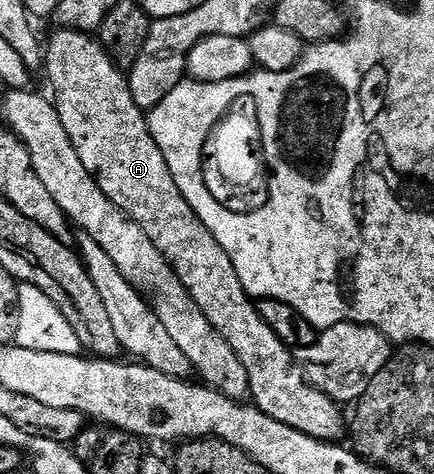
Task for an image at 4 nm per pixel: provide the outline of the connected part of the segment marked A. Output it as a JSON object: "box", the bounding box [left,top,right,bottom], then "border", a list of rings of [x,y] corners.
{"box":[44,29,348,443],"border":[[[58,29],[55,30],[55,32],[55,35],[50,39],[50,43],[48,39],[48,46],[44,51],[44,72],[46,71],[47,77],[50,78],[50,87],[54,90],[52,102],[58,109],[58,116],[64,125],[64,133],[68,133],[68,137],[72,141],[72,145],[80,157],[80,161],[84,161],[84,169],[88,169],[88,173],[91,177],[98,182],[98,188],[103,191],[104,194],[106,194],[109,199],[129,217],[129,219],[136,221],[136,225],[140,225],[140,229],[144,229],[144,233],[148,233],[148,237],[152,237],[156,249],[160,249],[160,253],[164,253],[164,257],[170,263],[170,268],[180,277],[184,289],[188,289],[192,301],[196,301],[196,305],[200,305],[200,313],[204,313],[204,317],[208,317],[208,321],[212,321],[212,329],[216,329],[216,333],[220,333],[220,337],[224,337],[224,341],[228,341],[228,345],[232,345],[232,353],[236,353],[236,357],[240,357],[240,365],[244,365],[244,373],[248,373],[248,385],[250,386],[249,398],[252,400],[253,406],[259,407],[268,417],[272,417],[276,421],[280,421],[284,425],[288,425],[292,429],[296,429],[308,437],[319,439],[321,443],[341,440],[341,435],[345,436],[348,431],[347,420],[345,418],[342,420],[343,408],[335,403],[333,399],[329,399],[323,391],[316,389],[312,384],[307,383],[301,371],[292,366],[291,352],[284,345],[284,341],[280,341],[280,337],[276,337],[276,333],[272,333],[272,329],[268,329],[268,325],[260,317],[257,306],[252,302],[249,293],[244,289],[244,285],[240,285],[240,277],[236,273],[236,269],[232,265],[228,253],[224,253],[220,241],[216,241],[216,237],[212,237],[212,233],[208,233],[204,221],[200,221],[200,217],[196,217],[192,205],[188,205],[188,201],[180,193],[176,181],[173,176],[170,175],[168,161],[164,161],[164,153],[156,145],[156,141],[152,137],[147,112],[139,108],[136,101],[133,100],[127,72],[111,59],[109,53],[102,48],[101,42],[99,42],[93,34],[85,31],[72,31],[69,29]]]}

